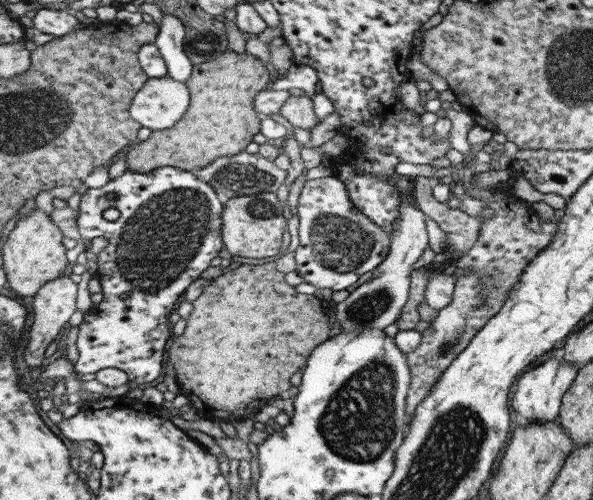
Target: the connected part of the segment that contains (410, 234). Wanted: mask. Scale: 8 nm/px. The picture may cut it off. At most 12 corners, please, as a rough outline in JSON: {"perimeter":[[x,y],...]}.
{"perimeter":[[384,178],[399,195],[386,258],[336,304],[340,332],[384,330],[409,296],[429,248],[413,179]]}

